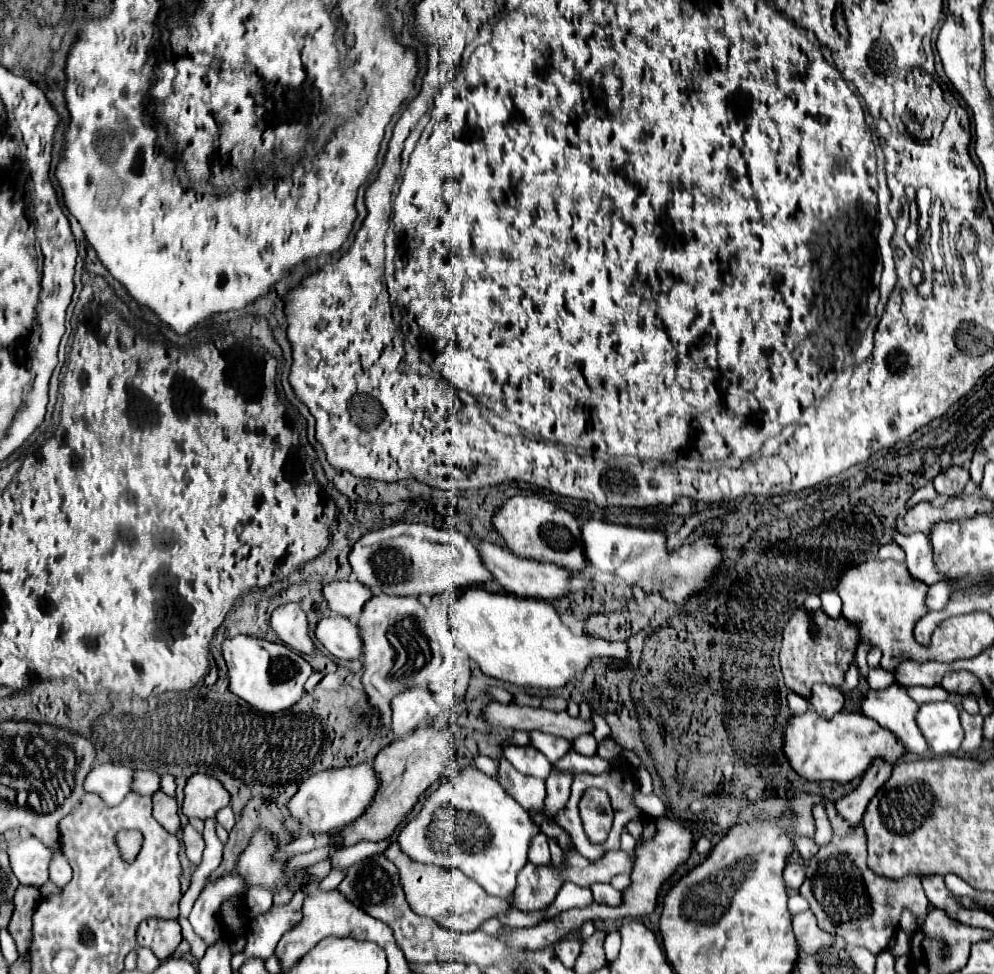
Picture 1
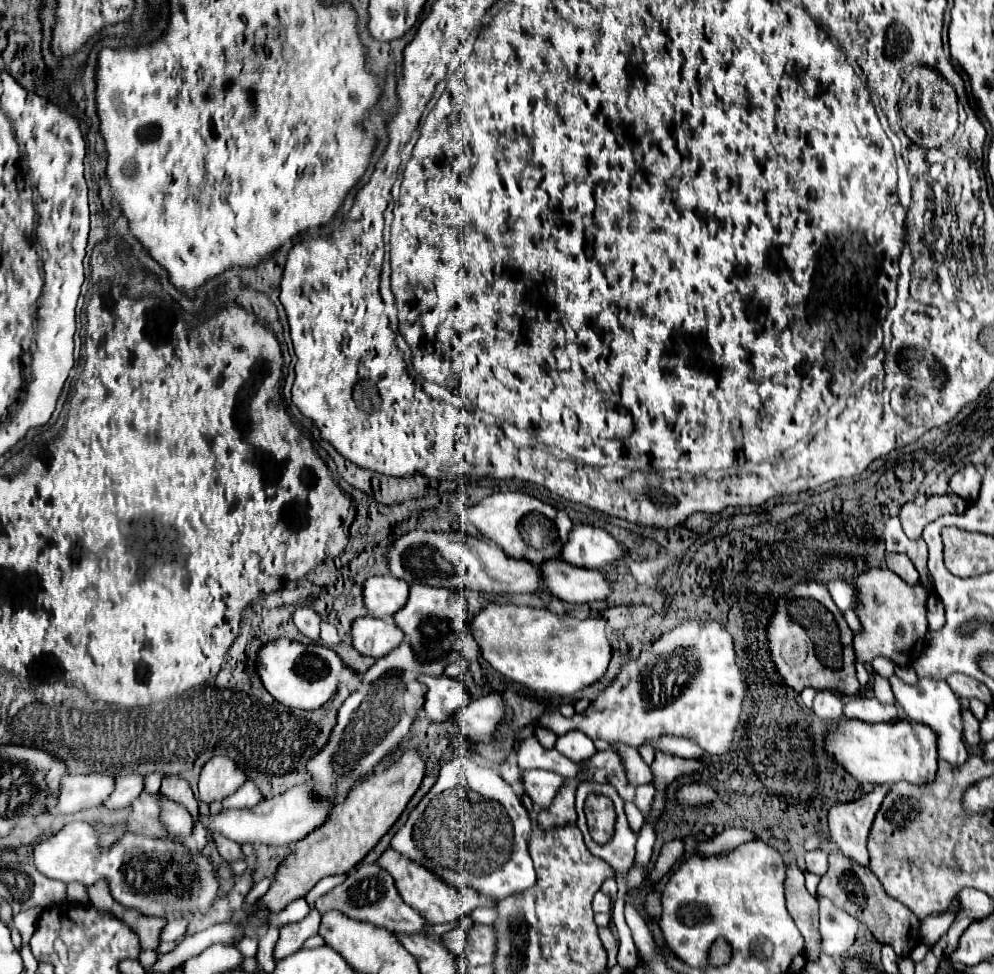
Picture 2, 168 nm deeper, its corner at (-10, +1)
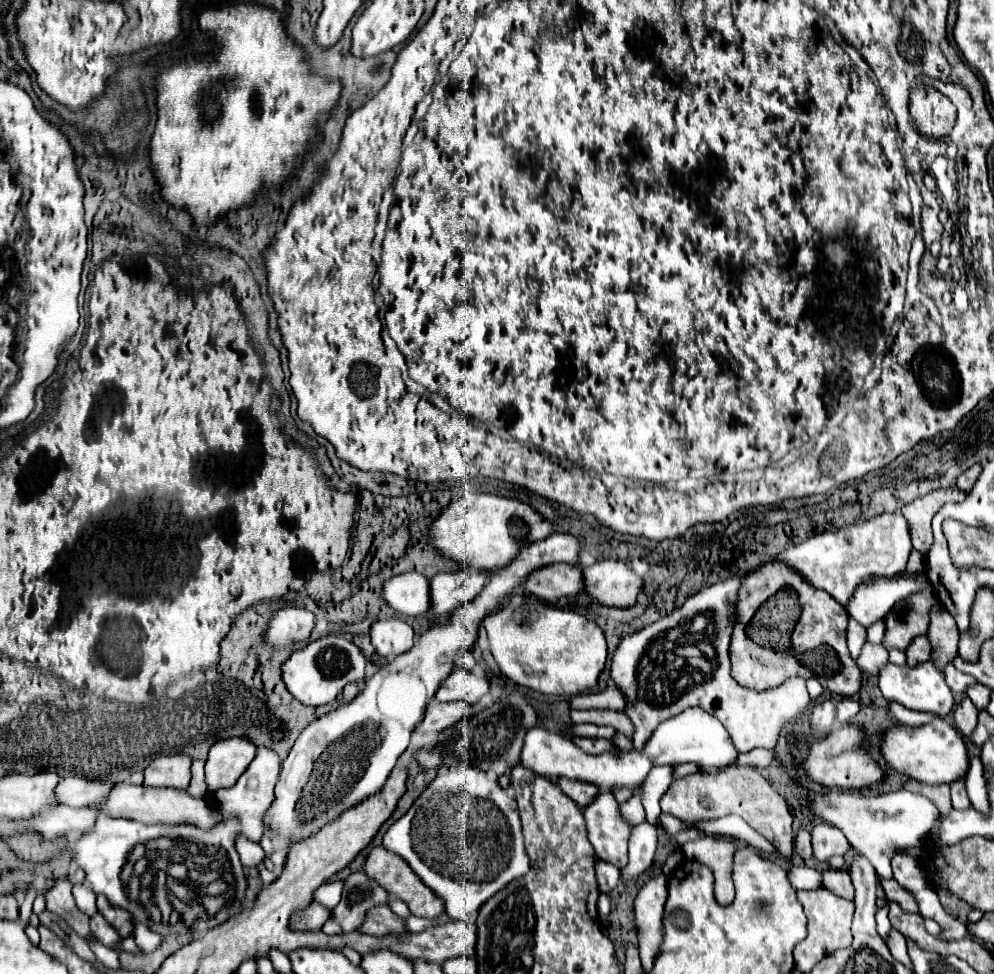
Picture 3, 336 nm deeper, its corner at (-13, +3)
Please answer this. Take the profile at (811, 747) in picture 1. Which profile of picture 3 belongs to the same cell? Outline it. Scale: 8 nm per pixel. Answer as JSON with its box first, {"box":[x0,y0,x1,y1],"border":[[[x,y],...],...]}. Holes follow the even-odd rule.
{"box":[880,716,968,784],"border":[[[934,716],[932,722],[916,728],[902,724],[886,728],[880,734],[880,754],[888,768],[924,784],[950,784],[968,772],[968,750],[964,738],[940,716]]]}

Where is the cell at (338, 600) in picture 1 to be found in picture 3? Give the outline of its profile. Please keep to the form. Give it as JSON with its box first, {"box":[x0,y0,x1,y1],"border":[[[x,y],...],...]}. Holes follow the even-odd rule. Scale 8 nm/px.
{"box":[382,572,428,616],"border":[[[418,572],[392,576],[382,586],[382,600],[400,616],[420,616],[428,610],[428,578]]]}

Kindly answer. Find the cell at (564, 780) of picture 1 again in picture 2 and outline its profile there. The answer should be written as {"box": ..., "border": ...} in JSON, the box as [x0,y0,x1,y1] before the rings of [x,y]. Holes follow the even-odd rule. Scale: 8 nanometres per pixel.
{"box":[537,780,577,830],"border":[[[565,780],[567,788],[563,788],[557,796],[557,800],[551,804],[547,810],[539,812],[537,824],[543,830],[549,830],[552,826],[565,826],[567,822],[575,822],[575,790],[577,790],[577,780]]]}

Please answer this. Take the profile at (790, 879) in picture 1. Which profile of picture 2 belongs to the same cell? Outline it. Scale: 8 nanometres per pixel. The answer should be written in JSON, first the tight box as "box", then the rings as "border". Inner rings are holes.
{"box":[805,848,827,876],"border":[[[821,848],[811,850],[811,852],[805,854],[805,862],[807,862],[807,870],[809,872],[823,876],[825,870],[827,870],[827,852],[821,850]]]}

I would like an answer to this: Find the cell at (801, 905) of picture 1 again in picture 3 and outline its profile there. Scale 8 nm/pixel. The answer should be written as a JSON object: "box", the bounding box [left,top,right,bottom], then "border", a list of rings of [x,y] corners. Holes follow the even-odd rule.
{"box":[790,864,822,890],"border":[[[812,864],[792,866],[790,882],[796,890],[818,890],[822,886],[822,872],[818,866],[812,866]]]}

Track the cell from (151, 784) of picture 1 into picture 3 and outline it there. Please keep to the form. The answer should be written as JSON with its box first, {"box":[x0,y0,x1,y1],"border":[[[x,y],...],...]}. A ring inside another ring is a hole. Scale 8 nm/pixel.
{"box":[56,778,114,808],"border":[[[64,778],[56,788],[56,796],[60,802],[74,808],[100,808],[114,786],[114,782],[86,782],[84,778]]]}

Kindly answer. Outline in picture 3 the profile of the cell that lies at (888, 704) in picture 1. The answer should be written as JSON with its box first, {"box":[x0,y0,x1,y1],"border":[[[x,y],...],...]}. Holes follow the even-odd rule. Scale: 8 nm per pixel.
{"box":[836,698,858,724],"border":[[[842,698],[836,706],[836,722],[846,724],[852,716],[856,716],[856,712],[858,712],[858,702],[854,698]]]}

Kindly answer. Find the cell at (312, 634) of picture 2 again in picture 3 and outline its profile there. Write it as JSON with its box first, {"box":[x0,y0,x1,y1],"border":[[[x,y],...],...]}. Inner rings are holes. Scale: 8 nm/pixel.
{"box":[268,608,314,646],"border":[[[282,608],[274,614],[268,628],[268,644],[286,646],[306,642],[314,630],[314,614],[306,608]]]}

